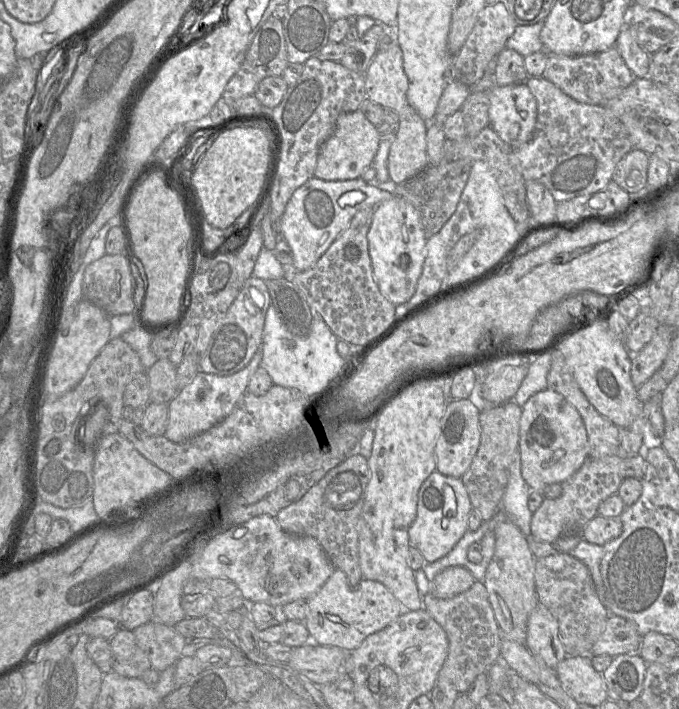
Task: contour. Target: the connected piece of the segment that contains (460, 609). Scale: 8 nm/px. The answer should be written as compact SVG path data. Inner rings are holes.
M475 581L469 590L452 598L441 599L429 592L423 597L423 606L443 628L448 638L448 654L438 673L437 682L450 682L459 693L466 693L475 678L479 674L487 672L501 653L503 637L489 602L487 589L483 582Z

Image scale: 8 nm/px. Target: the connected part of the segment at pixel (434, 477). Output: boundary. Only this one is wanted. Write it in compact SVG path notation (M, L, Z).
M434 471L419 489L416 518L408 530L410 546L416 547L428 563L443 558L468 531L472 510L468 491L461 478Z

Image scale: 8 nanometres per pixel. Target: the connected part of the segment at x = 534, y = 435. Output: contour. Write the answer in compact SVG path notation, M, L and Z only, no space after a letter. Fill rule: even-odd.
M552 389L534 394L522 407L519 449L522 476L531 491L543 494L547 486L562 484L589 458L588 435L581 415L564 396Z

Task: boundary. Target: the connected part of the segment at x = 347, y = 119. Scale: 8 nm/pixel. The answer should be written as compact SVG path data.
M356 110L340 114L336 120L332 134L319 150L314 177L325 181L360 178L364 170L372 165L380 139L376 126L361 111Z

